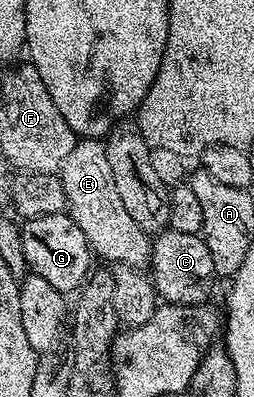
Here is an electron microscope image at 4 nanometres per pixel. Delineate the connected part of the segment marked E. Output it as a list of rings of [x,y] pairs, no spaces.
[[[80,138],[76,143],[74,152],[66,156],[63,161],[63,168],[60,173],[63,184],[63,191],[66,192],[68,208],[66,213],[82,228],[82,236],[86,236],[88,247],[92,249],[93,255],[97,259],[105,258],[108,264],[119,264],[131,266],[133,268],[144,268],[152,260],[152,244],[149,235],[144,233],[138,224],[134,224],[134,219],[130,217],[130,212],[126,212],[122,200],[118,200],[118,188],[114,188],[114,172],[110,172],[110,160],[106,156],[106,145],[98,138]]]

